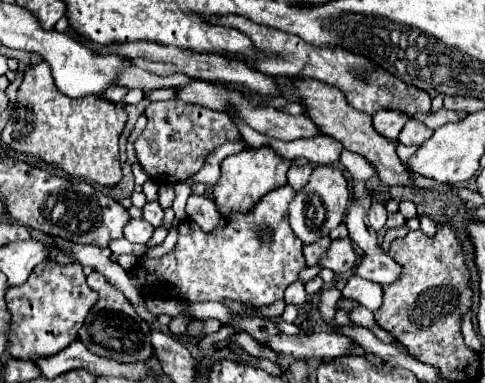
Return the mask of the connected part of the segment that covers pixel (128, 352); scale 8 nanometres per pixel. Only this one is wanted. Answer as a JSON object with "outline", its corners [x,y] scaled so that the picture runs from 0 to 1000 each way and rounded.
{"outline":[[[190,710],[181,721],[181,747],[190,747],[206,783],[202,794],[186,809],[186,820],[177,825],[173,851],[161,867],[161,883],[177,898],[177,909],[186,919],[198,919],[202,930],[264,950],[264,945],[318,945],[318,919],[309,903],[309,851],[276,815],[272,794],[256,778],[252,762],[235,757],[219,726],[202,710]]]}

